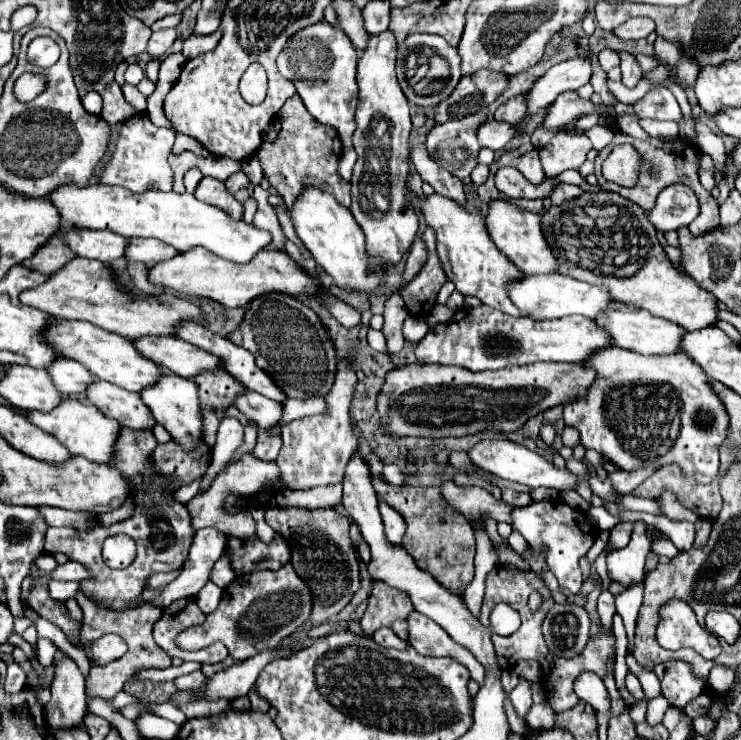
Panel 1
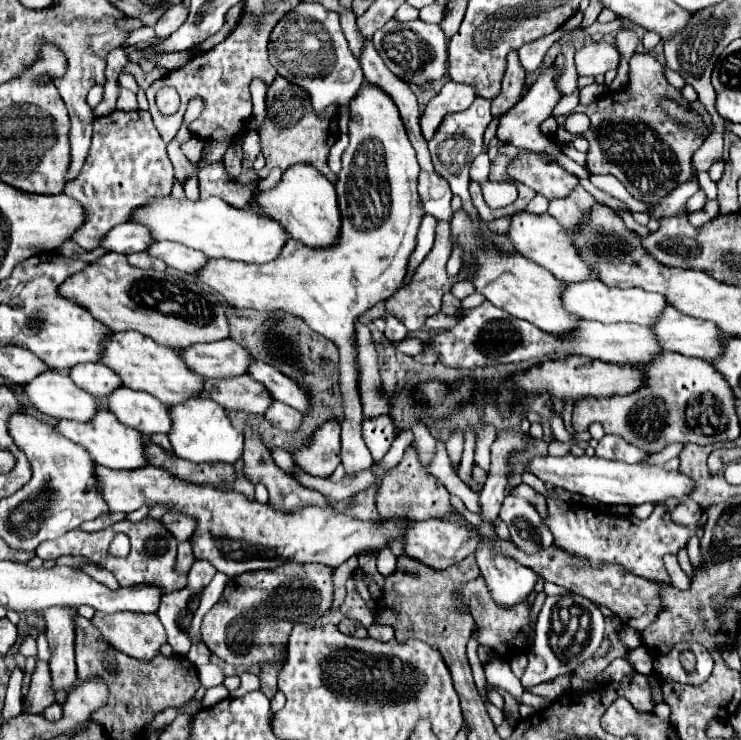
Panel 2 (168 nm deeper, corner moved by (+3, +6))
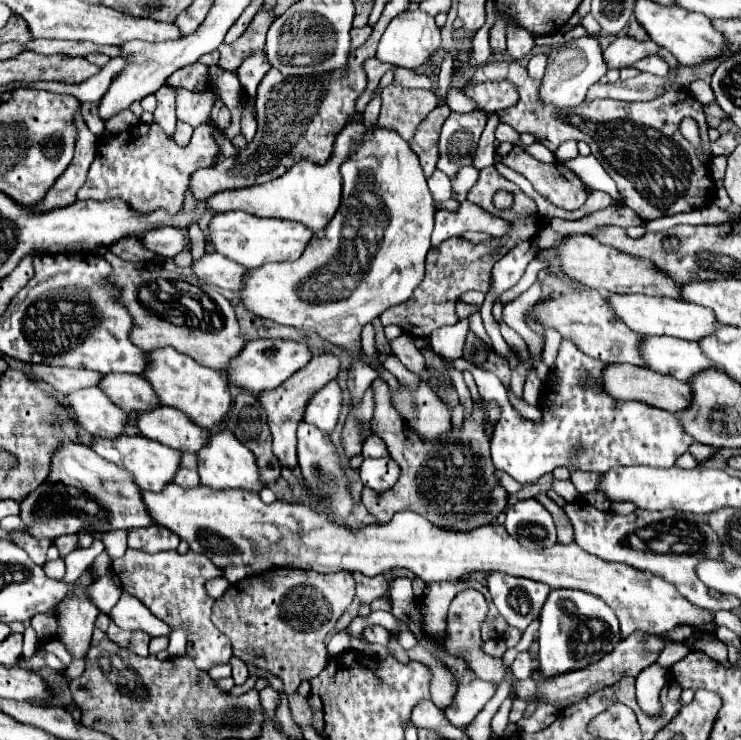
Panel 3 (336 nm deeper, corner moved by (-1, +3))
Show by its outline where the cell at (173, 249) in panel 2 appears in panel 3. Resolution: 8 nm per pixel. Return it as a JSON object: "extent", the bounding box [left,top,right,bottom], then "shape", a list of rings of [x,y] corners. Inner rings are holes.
{"extent":[189,252,245,290],"shape":[[[213,252],[213,254],[203,254],[199,260],[193,260],[189,270],[201,278],[203,282],[215,284],[225,290],[239,290],[241,288],[241,274],[245,268],[237,266],[233,260]]]}

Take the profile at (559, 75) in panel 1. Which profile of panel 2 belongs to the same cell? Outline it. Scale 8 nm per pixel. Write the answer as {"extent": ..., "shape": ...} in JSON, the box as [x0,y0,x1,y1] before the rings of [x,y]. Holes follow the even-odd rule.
{"extent":[575,41,621,75],"shape":[[[599,41],[581,47],[575,53],[575,67],[579,75],[603,75],[609,69],[615,69],[621,61],[621,55],[615,47],[615,43]]]}

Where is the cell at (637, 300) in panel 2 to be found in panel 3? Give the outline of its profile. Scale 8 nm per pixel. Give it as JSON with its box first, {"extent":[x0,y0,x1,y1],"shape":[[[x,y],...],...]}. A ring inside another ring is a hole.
{"extent":[607,294,717,342],"shape":[[[609,294],[607,304],[615,312],[615,316],[623,320],[637,334],[661,334],[661,336],[665,334],[665,336],[675,336],[695,342],[701,340],[705,334],[711,334],[717,324],[709,308],[675,298],[655,298],[645,294]]]}

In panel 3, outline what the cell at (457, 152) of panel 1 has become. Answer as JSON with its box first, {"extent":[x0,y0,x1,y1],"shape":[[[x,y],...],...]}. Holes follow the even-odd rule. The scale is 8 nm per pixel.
{"extent":[437,110,487,178],"shape":[[[473,110],[467,114],[453,112],[439,138],[439,162],[437,170],[455,178],[463,166],[473,164],[473,152],[487,122],[485,110]]]}

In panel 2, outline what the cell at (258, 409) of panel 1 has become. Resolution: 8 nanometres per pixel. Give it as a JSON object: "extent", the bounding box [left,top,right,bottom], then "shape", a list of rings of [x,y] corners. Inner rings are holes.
{"extent":[265,401,303,431],"shape":[[[273,401],[271,407],[269,407],[267,413],[265,413],[265,419],[267,419],[271,425],[283,429],[283,431],[297,431],[297,429],[301,427],[303,415],[301,415],[297,409],[285,405],[285,403]]]}

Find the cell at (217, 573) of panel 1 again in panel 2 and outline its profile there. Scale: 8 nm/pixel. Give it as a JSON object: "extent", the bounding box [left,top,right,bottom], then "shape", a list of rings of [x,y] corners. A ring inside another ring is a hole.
{"extent":[187,561,215,593],"shape":[[[195,561],[193,563],[193,567],[191,567],[191,571],[189,571],[189,583],[187,583],[187,591],[189,593],[199,593],[199,591],[203,591],[209,583],[211,583],[211,579],[215,577],[215,567],[209,563],[209,561]]]}

